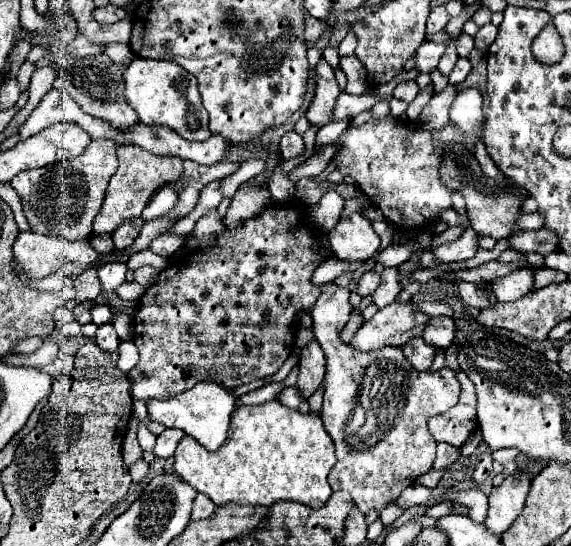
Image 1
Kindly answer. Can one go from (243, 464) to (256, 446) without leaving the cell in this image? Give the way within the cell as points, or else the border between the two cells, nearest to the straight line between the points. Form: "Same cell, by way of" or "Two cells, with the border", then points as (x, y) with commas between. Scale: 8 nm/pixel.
Same cell, by way of (252, 457)

